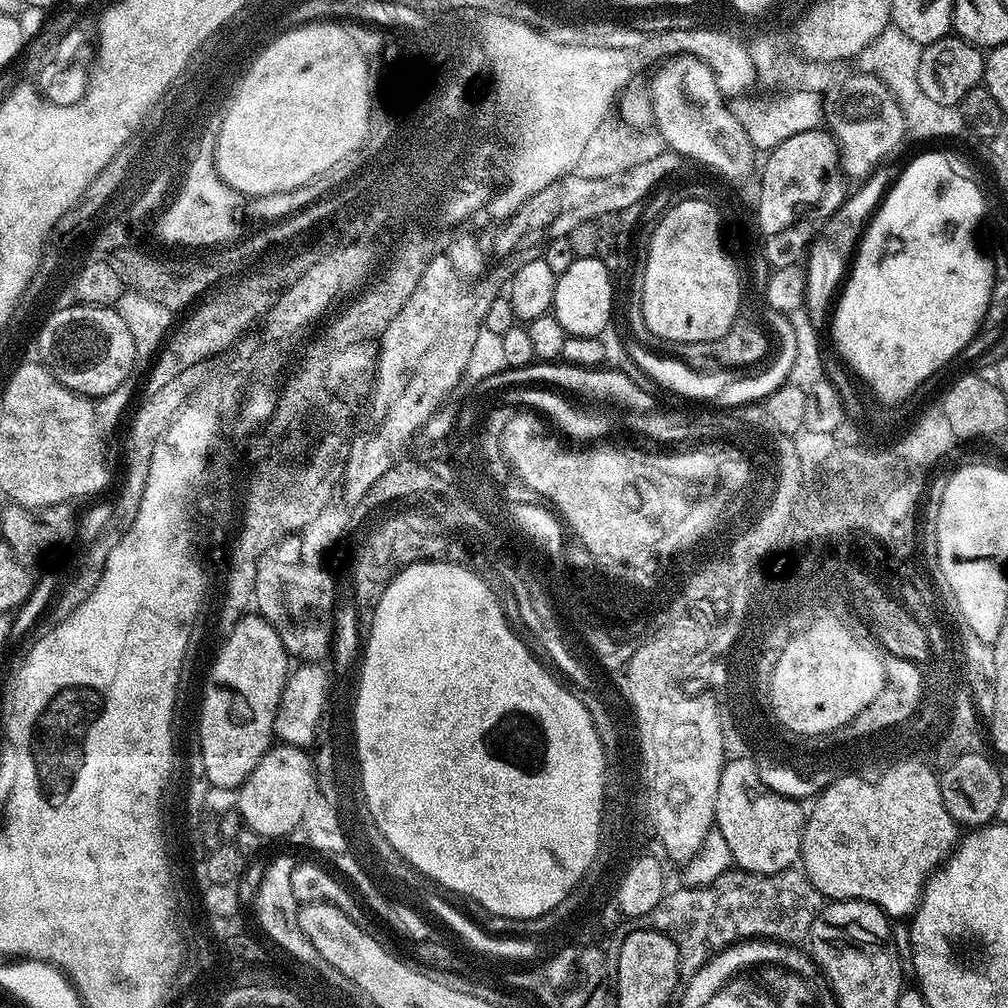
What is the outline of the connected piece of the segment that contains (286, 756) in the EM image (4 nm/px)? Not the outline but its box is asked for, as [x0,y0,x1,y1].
[234,742,312,838]

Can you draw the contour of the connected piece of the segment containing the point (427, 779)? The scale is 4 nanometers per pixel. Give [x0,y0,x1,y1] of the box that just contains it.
[359,563,601,920]

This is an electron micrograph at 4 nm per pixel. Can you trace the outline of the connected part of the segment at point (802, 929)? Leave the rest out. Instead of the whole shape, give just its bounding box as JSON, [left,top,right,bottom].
[646,866,826,982]

